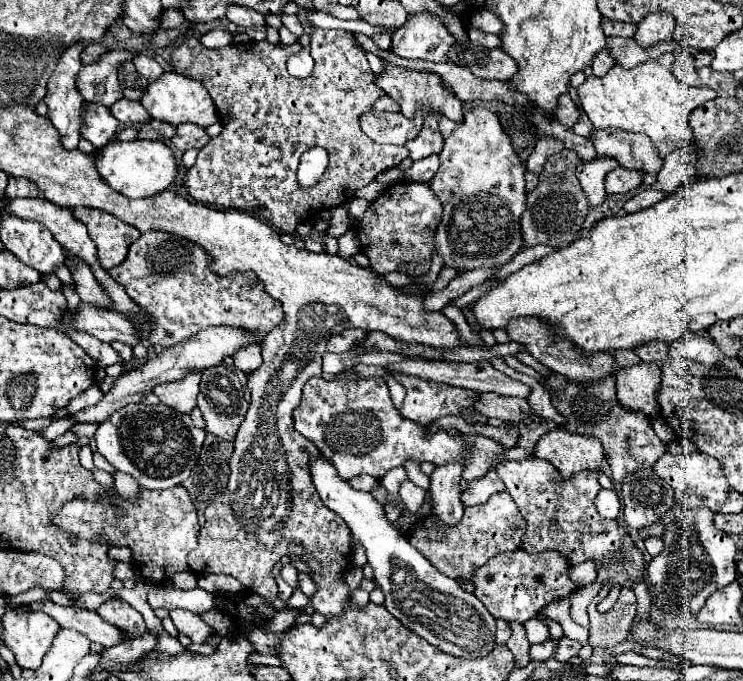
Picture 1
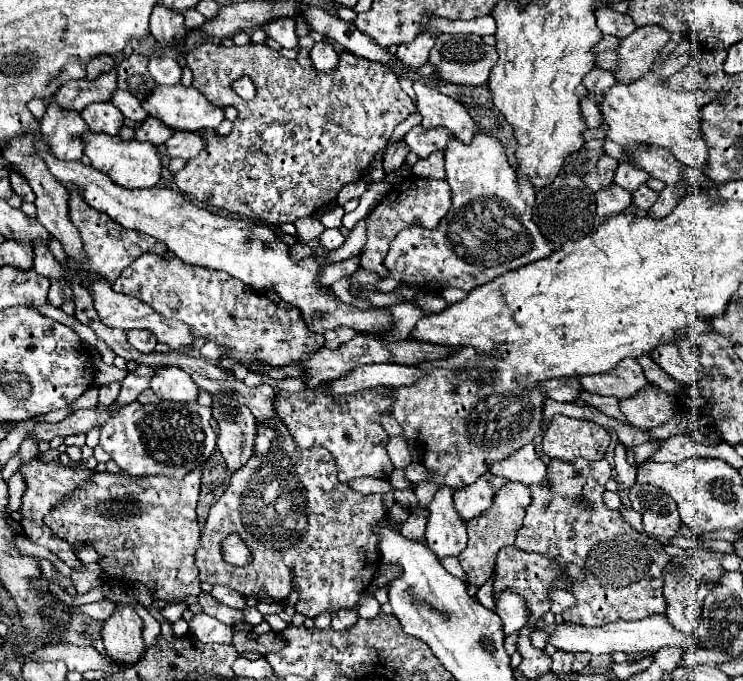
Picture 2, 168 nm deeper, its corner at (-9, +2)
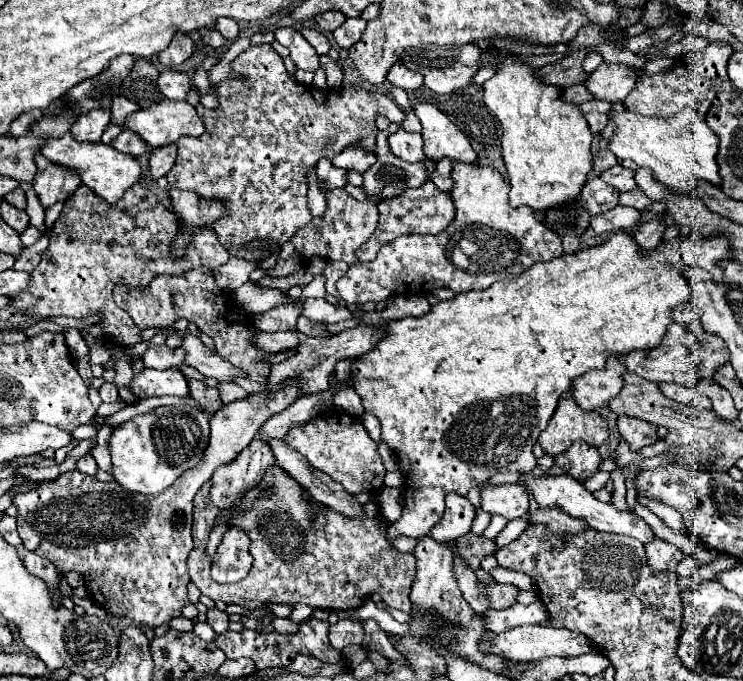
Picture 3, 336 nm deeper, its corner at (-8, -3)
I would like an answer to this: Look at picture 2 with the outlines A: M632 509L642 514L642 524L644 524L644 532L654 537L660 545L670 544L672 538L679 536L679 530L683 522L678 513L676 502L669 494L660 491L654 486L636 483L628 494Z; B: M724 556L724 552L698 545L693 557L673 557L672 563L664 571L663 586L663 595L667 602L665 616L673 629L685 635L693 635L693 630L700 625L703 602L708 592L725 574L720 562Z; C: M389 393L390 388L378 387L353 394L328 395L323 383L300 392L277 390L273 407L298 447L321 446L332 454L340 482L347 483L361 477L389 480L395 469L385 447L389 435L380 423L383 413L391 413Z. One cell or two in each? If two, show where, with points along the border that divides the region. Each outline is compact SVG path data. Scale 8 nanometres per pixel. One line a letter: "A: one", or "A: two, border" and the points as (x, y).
A: one
B: one
C: one

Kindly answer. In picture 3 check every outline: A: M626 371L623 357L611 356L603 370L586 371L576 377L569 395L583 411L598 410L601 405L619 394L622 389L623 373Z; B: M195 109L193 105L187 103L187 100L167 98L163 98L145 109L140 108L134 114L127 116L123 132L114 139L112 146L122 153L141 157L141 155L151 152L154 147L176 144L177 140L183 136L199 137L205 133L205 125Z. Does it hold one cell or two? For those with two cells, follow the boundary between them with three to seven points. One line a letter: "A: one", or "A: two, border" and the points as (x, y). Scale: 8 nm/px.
A: one
B: two, border (124, 126), (131, 128), (152, 147)

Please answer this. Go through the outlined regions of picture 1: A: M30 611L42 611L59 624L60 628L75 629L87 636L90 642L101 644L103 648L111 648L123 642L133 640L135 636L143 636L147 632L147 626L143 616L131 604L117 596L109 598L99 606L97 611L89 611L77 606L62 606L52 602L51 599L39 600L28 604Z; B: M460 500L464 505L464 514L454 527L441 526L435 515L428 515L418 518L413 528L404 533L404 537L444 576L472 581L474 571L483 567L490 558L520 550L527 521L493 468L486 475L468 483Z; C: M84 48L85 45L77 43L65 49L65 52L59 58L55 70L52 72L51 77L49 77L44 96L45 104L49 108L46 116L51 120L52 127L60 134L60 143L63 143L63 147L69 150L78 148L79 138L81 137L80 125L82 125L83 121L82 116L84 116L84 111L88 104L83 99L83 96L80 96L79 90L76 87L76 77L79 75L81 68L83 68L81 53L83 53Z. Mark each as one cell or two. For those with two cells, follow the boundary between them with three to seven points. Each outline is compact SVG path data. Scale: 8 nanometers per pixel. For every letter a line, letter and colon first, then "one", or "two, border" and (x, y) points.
A: two, border (96, 613), (114, 624), (132, 637)
B: two, border (505, 491), (501, 490), (494, 493), (485, 502), (464, 507)
C: one

